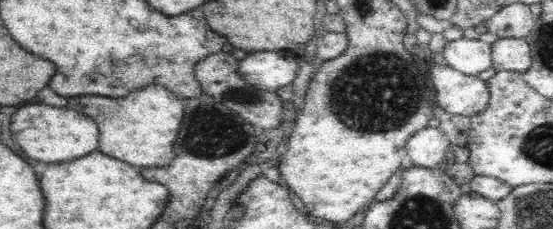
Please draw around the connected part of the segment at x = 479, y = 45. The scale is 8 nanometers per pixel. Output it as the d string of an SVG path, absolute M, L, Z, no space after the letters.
M459 37L446 43L443 54L450 68L466 75L478 76L493 66L491 45L479 39Z

